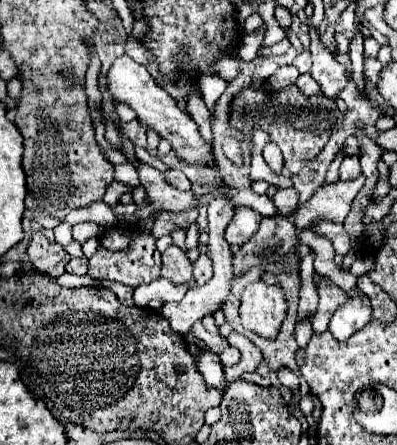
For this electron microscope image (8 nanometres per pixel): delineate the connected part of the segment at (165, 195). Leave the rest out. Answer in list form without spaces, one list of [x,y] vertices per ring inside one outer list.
[[[137,160],[137,174],[141,180],[141,186],[145,190],[145,198],[149,204],[139,204],[135,210],[135,216],[139,220],[155,216],[159,210],[169,210],[169,212],[183,212],[193,206],[207,204],[211,200],[211,194],[205,198],[195,198],[191,192],[181,192],[173,188],[165,174],[155,170],[153,166],[147,166]]]

